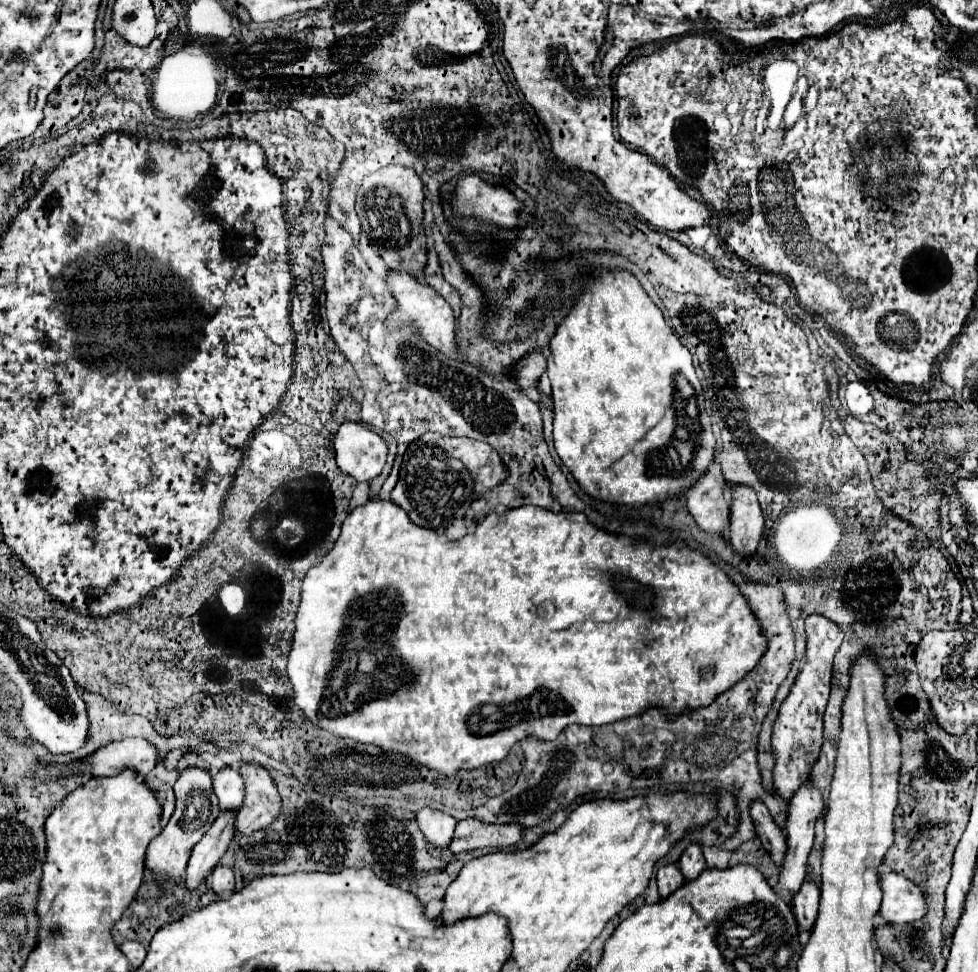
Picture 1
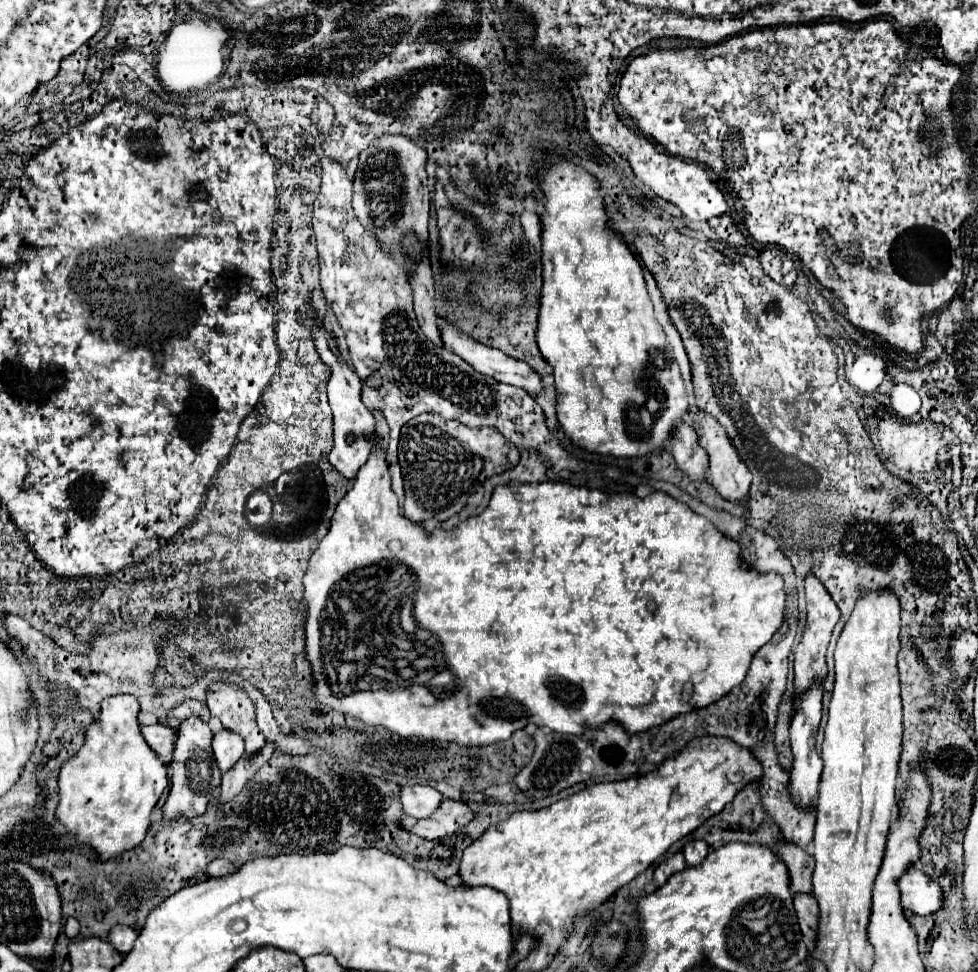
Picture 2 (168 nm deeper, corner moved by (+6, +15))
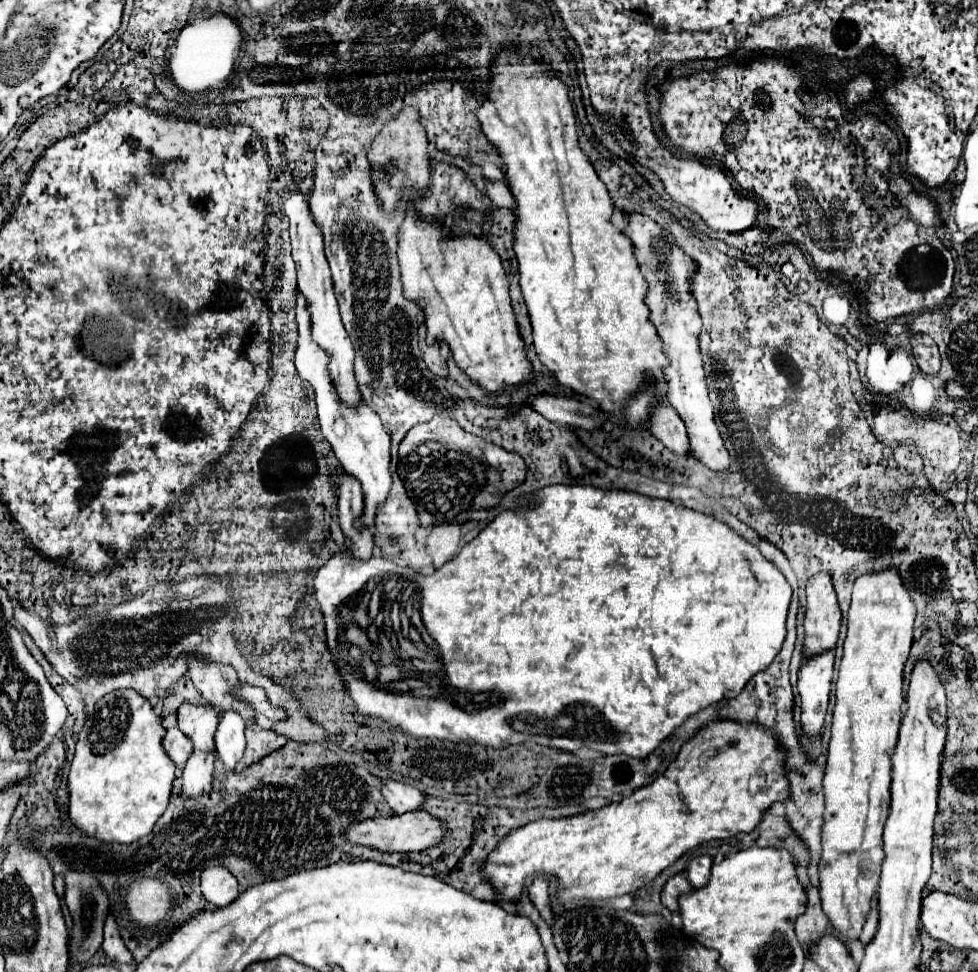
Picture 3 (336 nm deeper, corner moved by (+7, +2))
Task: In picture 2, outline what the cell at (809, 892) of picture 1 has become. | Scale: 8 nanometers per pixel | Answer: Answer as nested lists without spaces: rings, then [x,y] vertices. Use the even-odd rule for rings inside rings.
[[[800,892],[798,896],[792,896],[794,908],[796,908],[796,916],[798,916],[798,924],[802,934],[808,940],[816,940],[816,924],[818,924],[818,904],[814,900],[814,896],[806,896],[806,892]]]

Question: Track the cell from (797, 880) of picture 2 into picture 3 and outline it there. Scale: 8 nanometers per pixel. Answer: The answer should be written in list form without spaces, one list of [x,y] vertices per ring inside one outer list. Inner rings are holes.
[[[809,887],[807,897],[809,897],[807,911],[797,919],[797,925],[795,925],[797,939],[805,949],[809,949],[809,941],[817,941],[817,937],[821,937],[821,933],[825,933],[829,927],[829,919],[821,909],[819,891],[815,887]]]

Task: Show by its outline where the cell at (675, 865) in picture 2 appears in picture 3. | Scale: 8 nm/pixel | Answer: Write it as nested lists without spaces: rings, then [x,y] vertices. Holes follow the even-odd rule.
[[[681,873],[681,875],[675,875],[671,877],[665,887],[663,887],[663,893],[661,893],[661,901],[663,905],[671,911],[671,913],[679,913],[679,897],[693,891],[691,883],[687,881],[687,877]]]

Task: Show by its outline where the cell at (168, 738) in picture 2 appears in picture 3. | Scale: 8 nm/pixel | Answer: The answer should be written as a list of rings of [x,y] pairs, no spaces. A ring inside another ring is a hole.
[[[177,727],[167,729],[163,747],[165,747],[167,755],[177,763],[179,769],[183,769],[189,753],[193,753],[193,741],[189,741],[189,737],[185,737],[185,733],[181,733]]]

